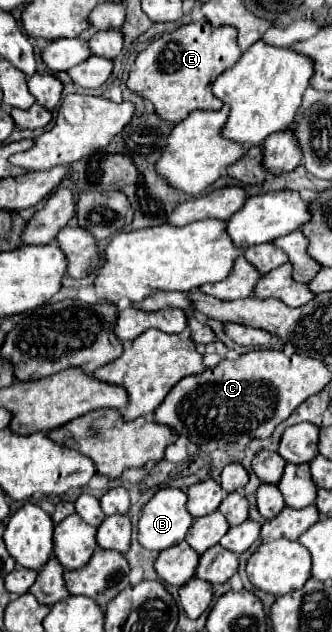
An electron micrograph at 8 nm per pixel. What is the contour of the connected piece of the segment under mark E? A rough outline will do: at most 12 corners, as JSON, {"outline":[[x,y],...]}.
{"outline":[[192,21],[140,51],[126,85],[166,121],[220,111],[232,25]]}

